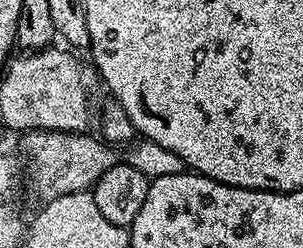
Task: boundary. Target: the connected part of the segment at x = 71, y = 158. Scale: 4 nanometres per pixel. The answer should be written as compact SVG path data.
M40 130L39 132L28 132L21 137L22 148L26 151L26 160L24 156L24 184L30 187L32 195L38 199L38 202L54 200L64 194L76 194L93 189L94 184L113 164L119 163L120 156L106 140L97 135L90 136L86 132L50 132L49 130Z

